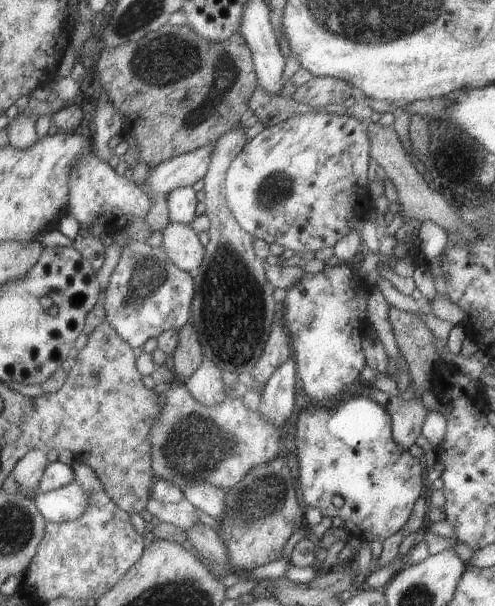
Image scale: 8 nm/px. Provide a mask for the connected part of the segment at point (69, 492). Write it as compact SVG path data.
M75 481L47 494L35 492L32 497L46 522L52 523L73 522L89 506L89 494Z

